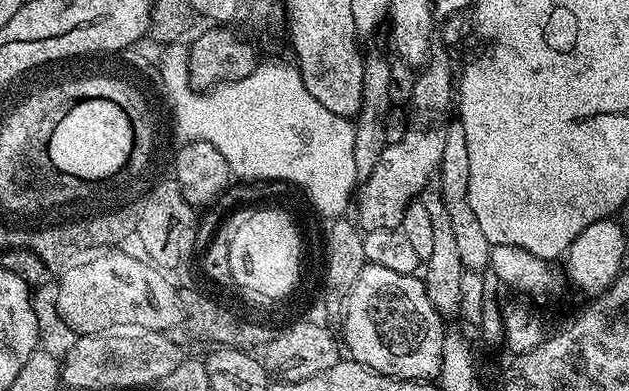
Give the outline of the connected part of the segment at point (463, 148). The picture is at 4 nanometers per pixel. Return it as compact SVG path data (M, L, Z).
M451 120L447 123L445 153L441 156L441 164L437 175L437 189L442 192L445 208L449 211L449 224L453 227L453 237L457 243L464 270L486 271L491 265L492 247L489 240L485 240L485 232L481 229L481 223L477 221L477 216L473 216L473 208L469 208L469 144L465 144L465 128L457 120Z

